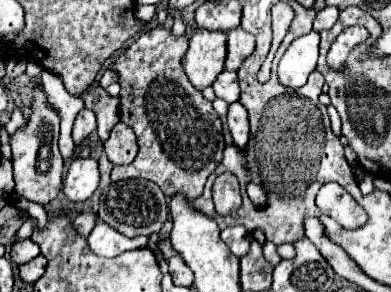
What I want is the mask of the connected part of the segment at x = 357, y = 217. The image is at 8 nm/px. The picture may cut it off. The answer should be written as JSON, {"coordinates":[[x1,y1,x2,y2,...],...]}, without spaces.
{"coordinates":[[338,183,322,185,322,189,318,191,318,197,316,197,316,207,324,215,338,221,344,229,358,229,368,219,364,209,360,209,360,205,354,201,354,197,348,195]]}

